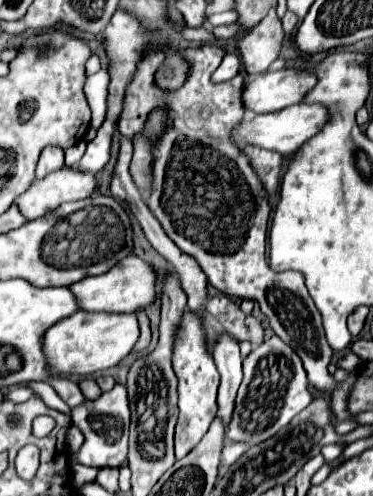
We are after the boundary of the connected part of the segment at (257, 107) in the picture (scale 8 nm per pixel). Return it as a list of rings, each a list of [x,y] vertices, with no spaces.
[[[282,69],[276,73],[260,73],[242,87],[242,105],[254,113],[272,113],[282,107],[302,103],[304,95],[316,85],[316,77],[308,71]]]

